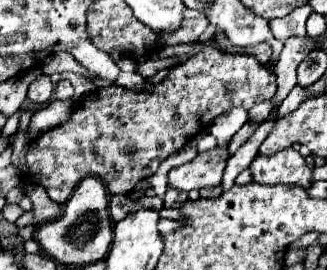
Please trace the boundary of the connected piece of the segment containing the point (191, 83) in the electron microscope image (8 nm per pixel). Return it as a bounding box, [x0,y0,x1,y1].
[25,36,311,204]

